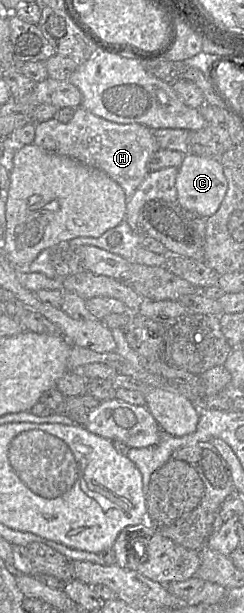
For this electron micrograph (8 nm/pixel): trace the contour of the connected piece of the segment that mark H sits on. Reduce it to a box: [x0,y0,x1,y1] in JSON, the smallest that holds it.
[35,106,159,199]

